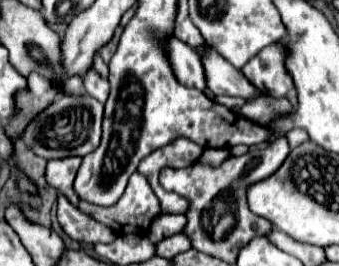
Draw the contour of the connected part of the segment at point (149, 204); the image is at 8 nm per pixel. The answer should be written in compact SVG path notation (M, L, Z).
M133 173L125 193L111 207L99 207L87 201L81 201L79 209L91 215L95 221L111 227L117 235L127 233L147 233L151 221L161 213L159 199L155 197L151 185L143 175Z

